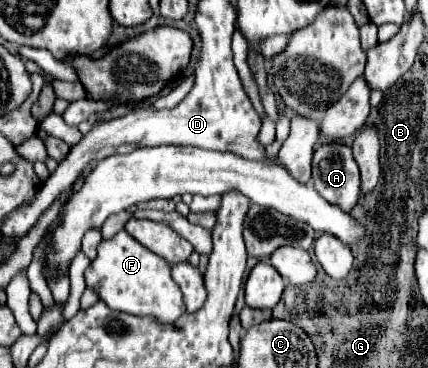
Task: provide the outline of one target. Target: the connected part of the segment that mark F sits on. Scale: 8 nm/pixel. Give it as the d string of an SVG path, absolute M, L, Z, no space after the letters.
M119 231L115 237L101 241L97 251L97 259L85 269L85 283L95 289L113 311L153 317L157 323L175 323L187 311L181 289L171 277L171 265L145 249L131 235Z

